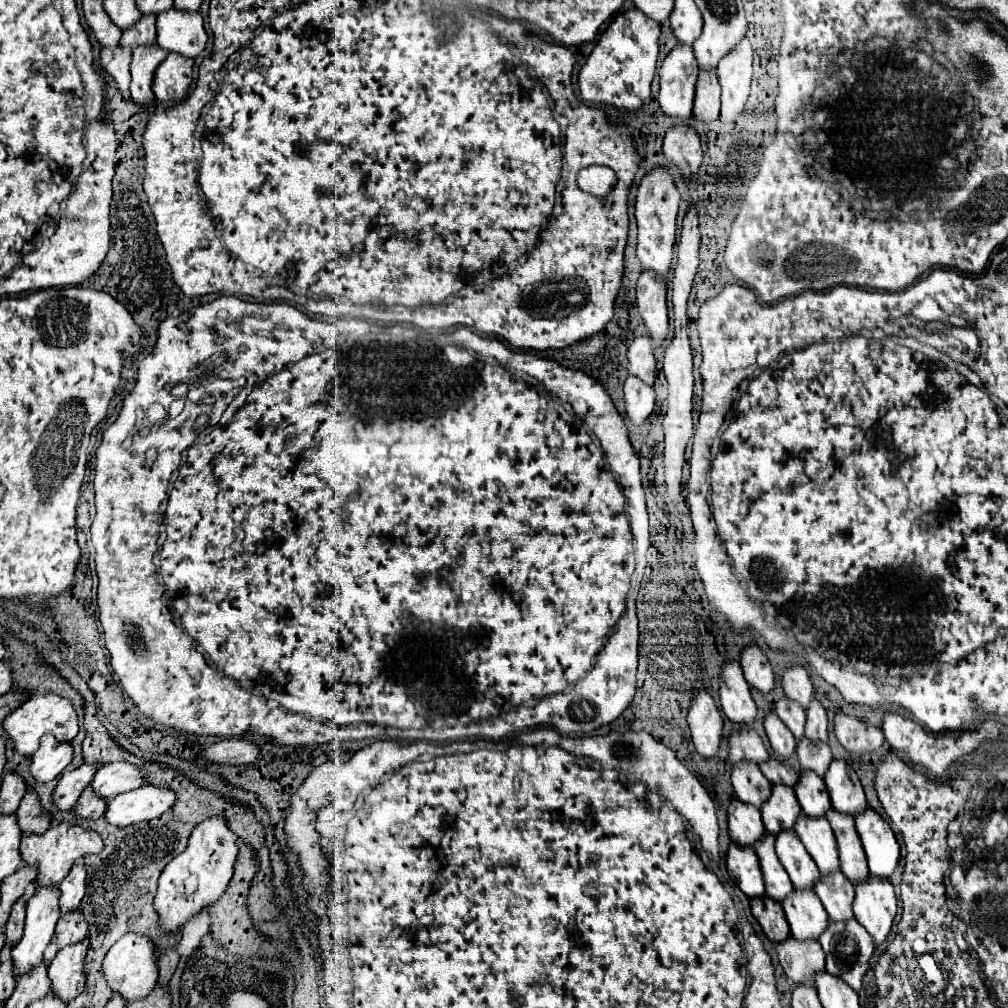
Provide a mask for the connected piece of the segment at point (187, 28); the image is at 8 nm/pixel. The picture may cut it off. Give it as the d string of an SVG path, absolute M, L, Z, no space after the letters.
M167 9L157 15L157 45L169 53L181 53L185 57L197 57L207 45L207 33L203 29L203 17L199 11Z

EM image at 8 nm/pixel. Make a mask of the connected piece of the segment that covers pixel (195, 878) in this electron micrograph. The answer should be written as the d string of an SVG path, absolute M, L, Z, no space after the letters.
M223 815L209 817L195 825L187 849L177 855L161 873L159 889L155 897L155 909L161 917L161 925L167 931L177 931L195 913L209 909L221 893L225 893L225 885L233 877L233 865L237 859L237 835L229 829L227 819Z

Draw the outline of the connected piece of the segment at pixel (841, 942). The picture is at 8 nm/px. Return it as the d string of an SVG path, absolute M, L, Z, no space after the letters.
M851 917L847 921L829 921L819 941L827 953L827 971L859 991L875 949L871 935Z

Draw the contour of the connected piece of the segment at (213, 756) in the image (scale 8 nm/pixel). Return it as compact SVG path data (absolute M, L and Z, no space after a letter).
M223 739L205 751L205 759L213 763L231 763L231 765L247 765L253 763L259 755L259 745L251 739Z

